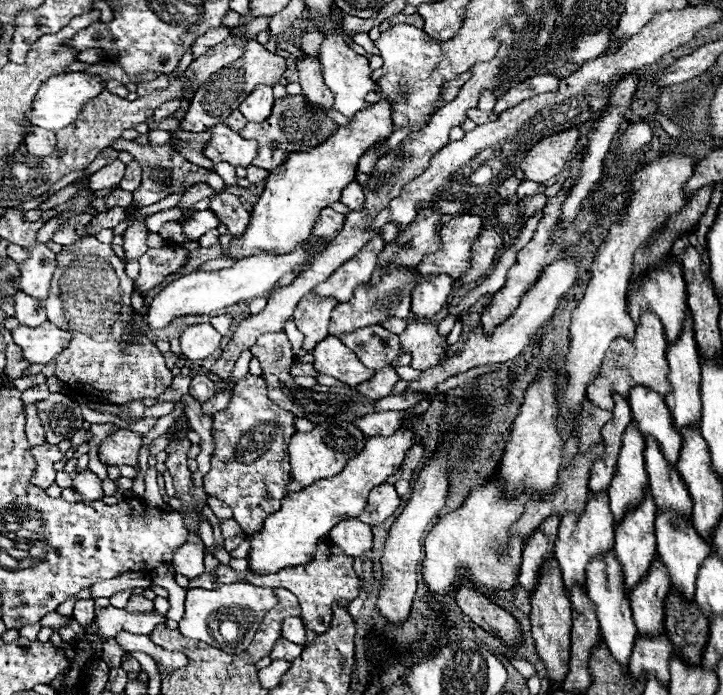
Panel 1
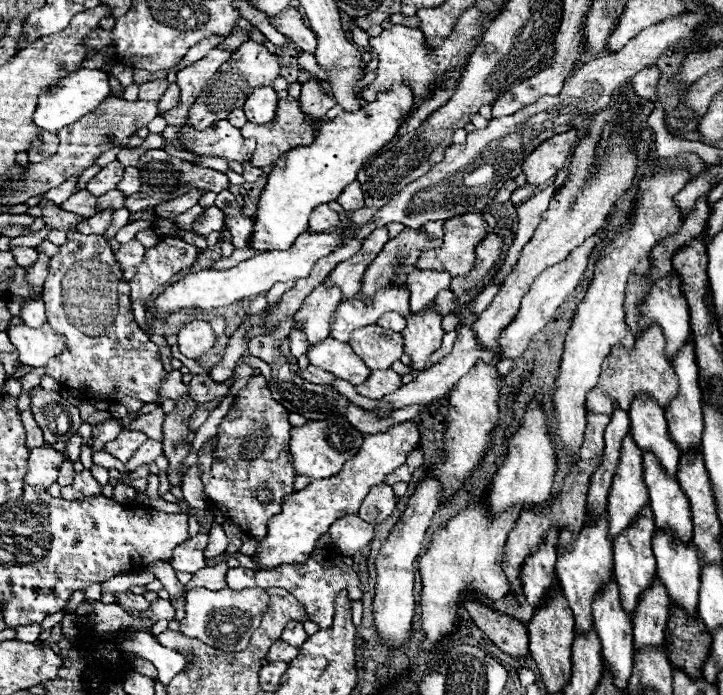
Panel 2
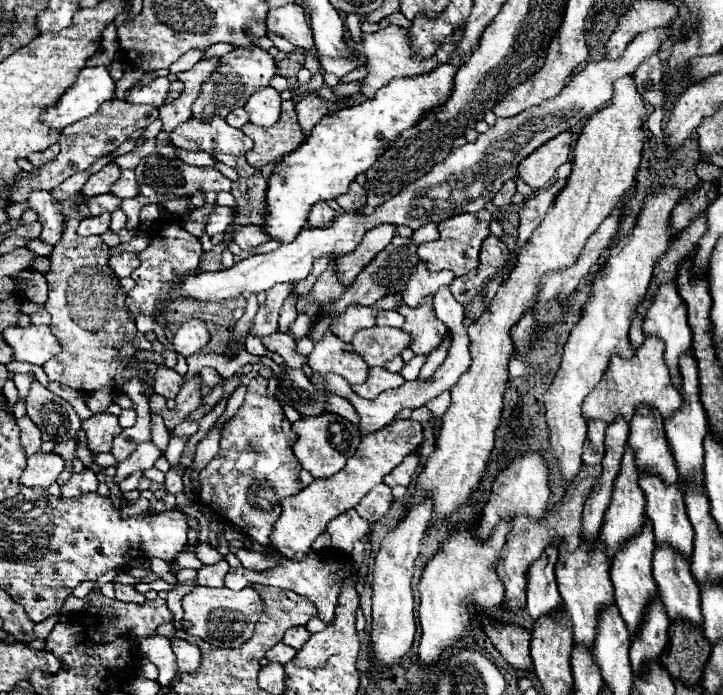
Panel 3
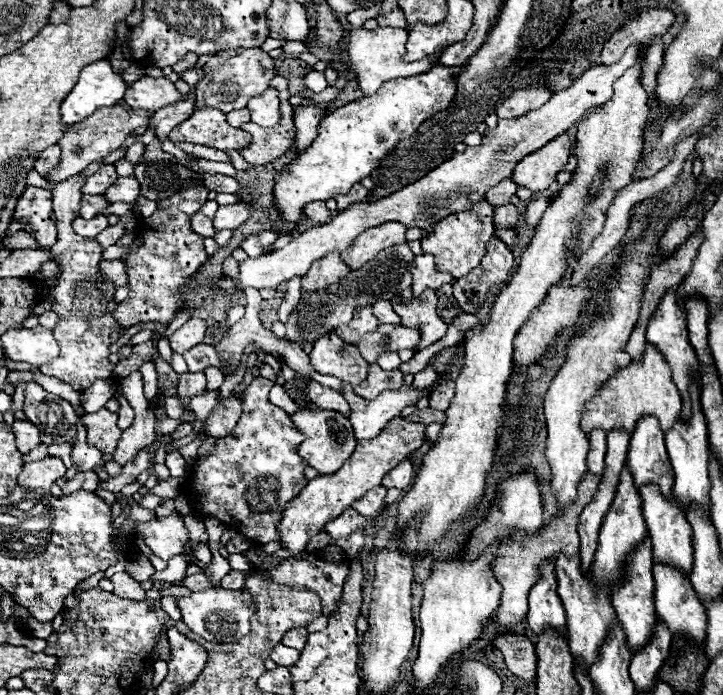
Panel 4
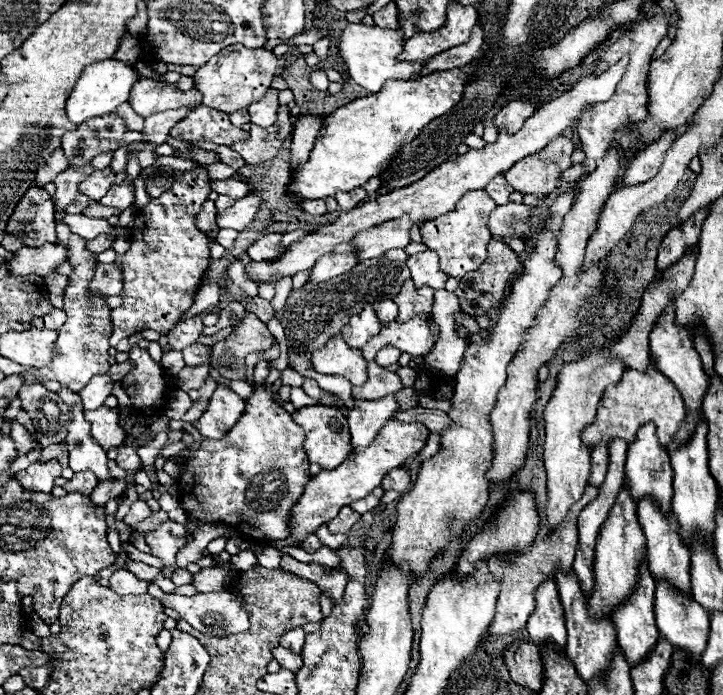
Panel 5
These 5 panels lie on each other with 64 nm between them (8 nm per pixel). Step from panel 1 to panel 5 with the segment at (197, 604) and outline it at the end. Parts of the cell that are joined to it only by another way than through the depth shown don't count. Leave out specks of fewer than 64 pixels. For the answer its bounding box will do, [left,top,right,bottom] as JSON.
[162,590,250,638]

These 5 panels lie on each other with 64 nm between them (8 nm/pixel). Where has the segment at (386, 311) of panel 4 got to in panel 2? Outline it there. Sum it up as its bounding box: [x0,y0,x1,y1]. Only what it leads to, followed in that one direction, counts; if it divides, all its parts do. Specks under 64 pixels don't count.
[378,312,406,332]

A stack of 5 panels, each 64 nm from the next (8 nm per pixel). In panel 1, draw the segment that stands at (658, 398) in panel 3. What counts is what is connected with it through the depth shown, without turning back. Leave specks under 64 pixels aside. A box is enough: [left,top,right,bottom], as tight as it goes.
[586,310,670,410]

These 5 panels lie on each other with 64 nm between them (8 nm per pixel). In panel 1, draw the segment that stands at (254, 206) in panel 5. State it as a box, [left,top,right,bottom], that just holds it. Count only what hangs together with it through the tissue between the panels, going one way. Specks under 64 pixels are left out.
[178,210,218,240]

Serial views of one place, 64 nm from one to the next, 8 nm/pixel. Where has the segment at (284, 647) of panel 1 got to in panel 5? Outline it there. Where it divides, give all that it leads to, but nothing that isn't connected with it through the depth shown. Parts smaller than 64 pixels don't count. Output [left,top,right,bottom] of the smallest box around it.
[272,646,302,672]

